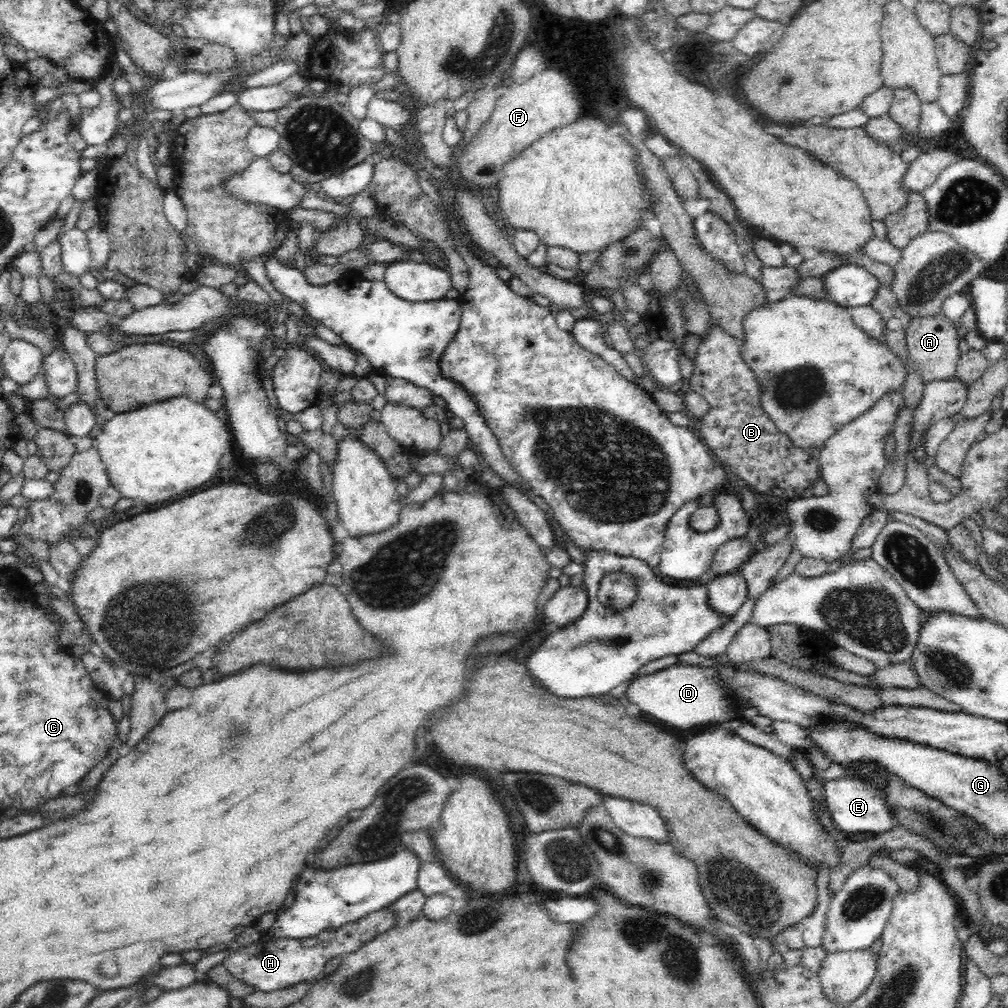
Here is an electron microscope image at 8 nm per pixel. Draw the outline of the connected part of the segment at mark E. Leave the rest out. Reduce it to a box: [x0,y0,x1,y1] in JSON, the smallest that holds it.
[823,776,896,834]

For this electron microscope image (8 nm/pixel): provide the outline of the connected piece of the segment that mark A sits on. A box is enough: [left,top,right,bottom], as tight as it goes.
[906,309,961,384]

